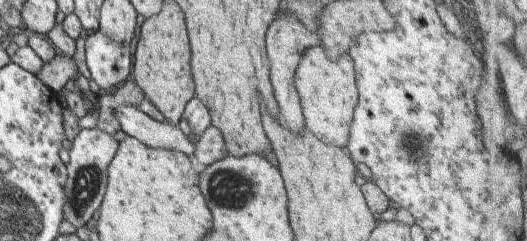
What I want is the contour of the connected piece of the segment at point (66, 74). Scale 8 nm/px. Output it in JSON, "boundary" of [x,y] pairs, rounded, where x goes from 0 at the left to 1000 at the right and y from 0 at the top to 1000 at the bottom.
{"boundary":[[[108,216],[97,257],[82,261],[82,282],[68,315],[93,373],[108,390],[131,332],[142,328],[146,307],[150,307],[150,282],[142,266],[142,241],[131,241]]]}

